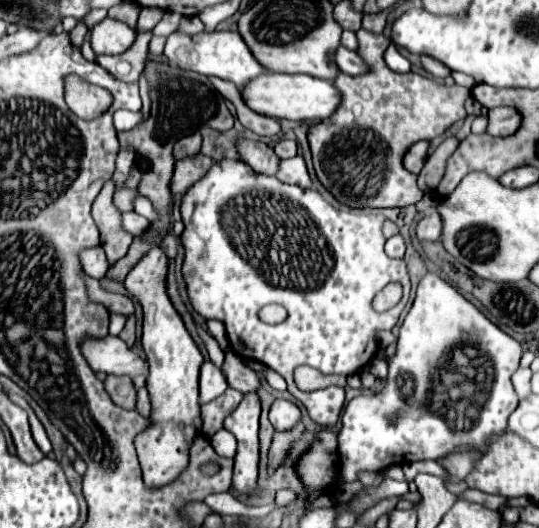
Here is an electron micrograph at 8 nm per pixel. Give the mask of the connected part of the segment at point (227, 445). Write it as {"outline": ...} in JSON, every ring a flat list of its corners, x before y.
{"outline":[[220,429,216,431,212,437,210,437,210,443,214,447,214,451,220,455,220,457,234,457,234,449,236,449,236,441,234,441,234,435,226,429]]}

